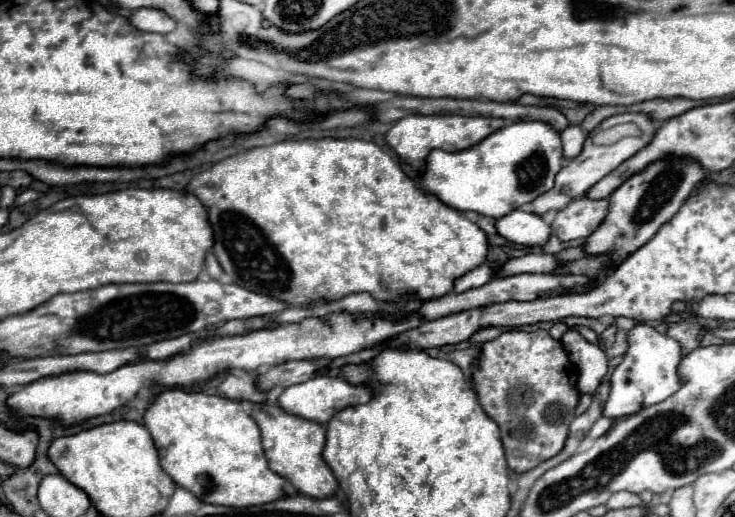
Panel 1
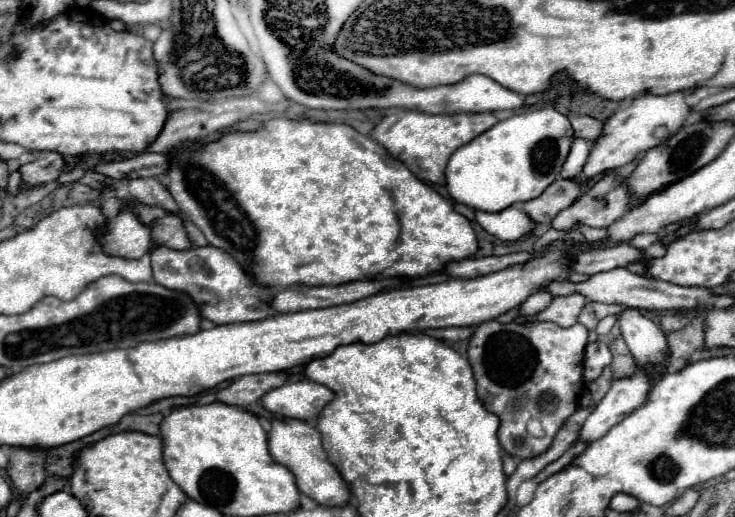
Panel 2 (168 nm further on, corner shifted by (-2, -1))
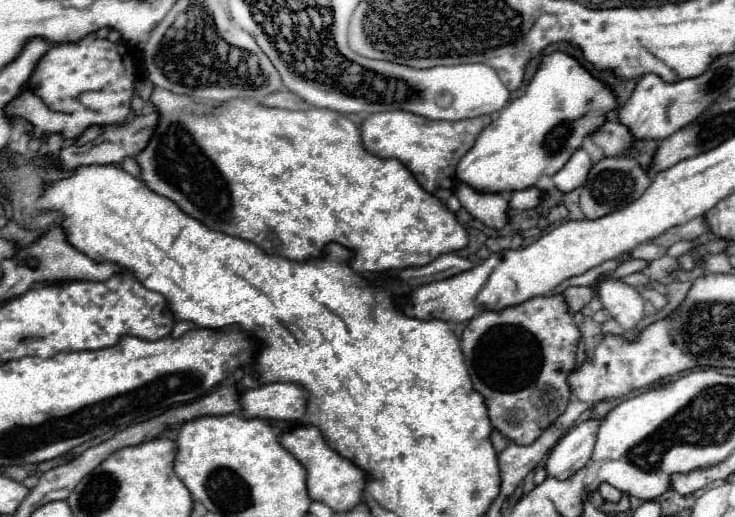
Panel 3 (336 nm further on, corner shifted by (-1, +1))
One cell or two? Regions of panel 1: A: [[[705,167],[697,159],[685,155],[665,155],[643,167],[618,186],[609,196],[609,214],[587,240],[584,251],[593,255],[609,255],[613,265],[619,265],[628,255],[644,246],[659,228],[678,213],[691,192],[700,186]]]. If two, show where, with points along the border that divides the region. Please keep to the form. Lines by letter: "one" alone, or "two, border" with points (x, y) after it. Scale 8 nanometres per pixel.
A: one

